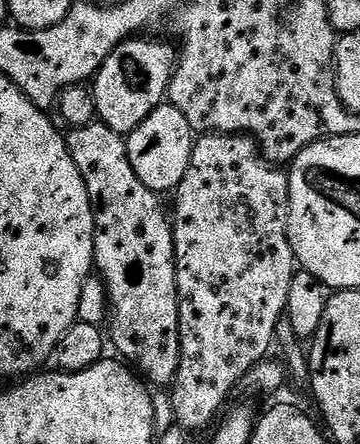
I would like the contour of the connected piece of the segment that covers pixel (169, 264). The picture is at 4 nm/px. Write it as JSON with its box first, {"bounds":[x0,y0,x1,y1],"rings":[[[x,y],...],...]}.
{"bounds":[66,119,180,386],"rings":[[[97,119],[90,125],[72,129],[66,140],[70,155],[86,183],[86,191],[90,195],[96,216],[94,269],[99,280],[104,283],[104,290],[108,292],[110,320],[106,329],[110,334],[111,348],[113,345],[121,353],[117,354],[125,362],[131,363],[145,382],[153,386],[171,386],[180,363],[180,296],[176,282],[173,222],[169,210],[167,213],[160,202],[163,200],[148,189],[142,179],[138,179],[138,175],[134,175],[134,167],[130,167],[128,158],[127,140],[109,125],[105,125],[103,120]]]}

